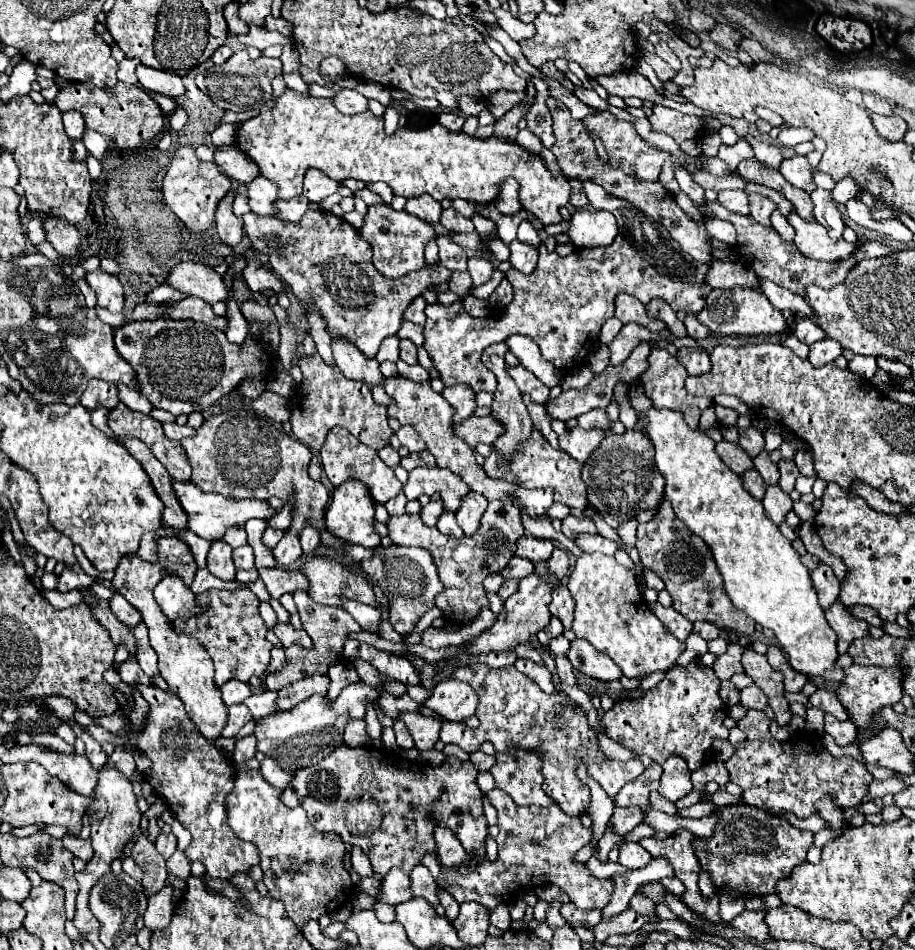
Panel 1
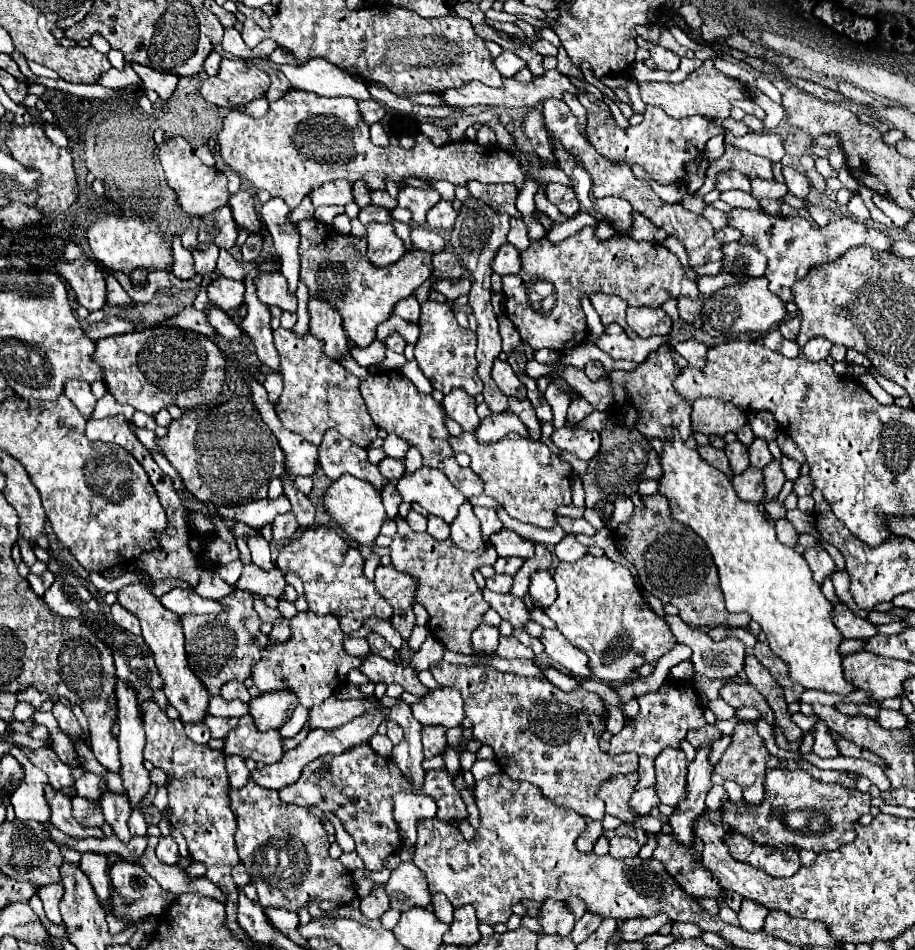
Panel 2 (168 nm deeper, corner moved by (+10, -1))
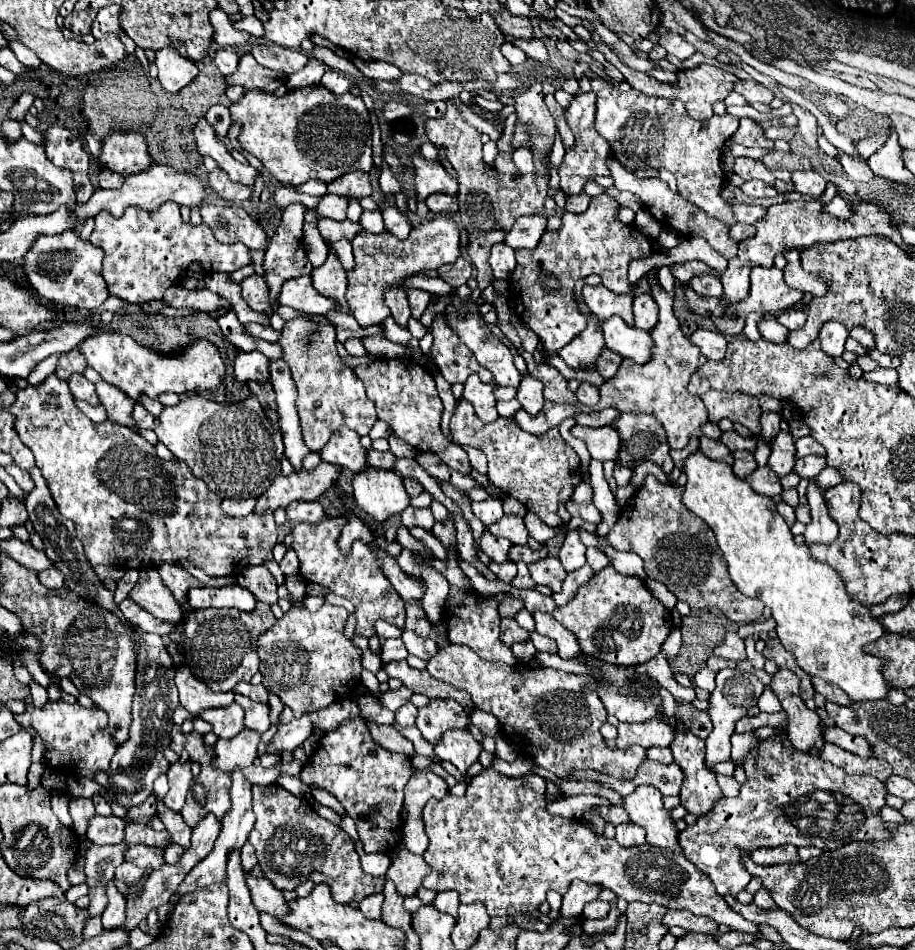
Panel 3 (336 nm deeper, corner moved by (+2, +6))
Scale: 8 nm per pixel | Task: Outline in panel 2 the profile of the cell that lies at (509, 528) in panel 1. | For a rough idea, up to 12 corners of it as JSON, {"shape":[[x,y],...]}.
{"shape":[[473,508],[483,552],[413,532],[397,516],[391,564],[419,578],[429,632],[473,654],[489,604],[473,572],[495,564],[493,508]]}

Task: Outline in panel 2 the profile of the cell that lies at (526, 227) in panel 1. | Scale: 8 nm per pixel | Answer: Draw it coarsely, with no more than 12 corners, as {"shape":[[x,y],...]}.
{"shape":[[511,218],[507,234],[509,244],[519,252],[529,248],[527,226],[523,220]]}

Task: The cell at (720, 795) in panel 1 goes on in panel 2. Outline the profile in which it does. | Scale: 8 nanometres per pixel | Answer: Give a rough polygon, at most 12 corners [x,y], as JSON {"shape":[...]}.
{"shape":[[713,786],[707,806],[719,808],[727,800],[723,786]]}

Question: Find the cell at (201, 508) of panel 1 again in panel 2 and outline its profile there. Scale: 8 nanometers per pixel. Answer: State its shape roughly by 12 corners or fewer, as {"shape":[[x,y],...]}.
{"shape":[[285,494],[243,506],[217,506],[217,516],[251,528],[271,524],[291,510]]}

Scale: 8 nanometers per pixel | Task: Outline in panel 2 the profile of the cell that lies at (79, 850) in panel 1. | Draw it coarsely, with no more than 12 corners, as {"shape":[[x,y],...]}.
{"shape":[[83,852],[79,868],[89,876],[105,908],[109,878],[105,854]]}

